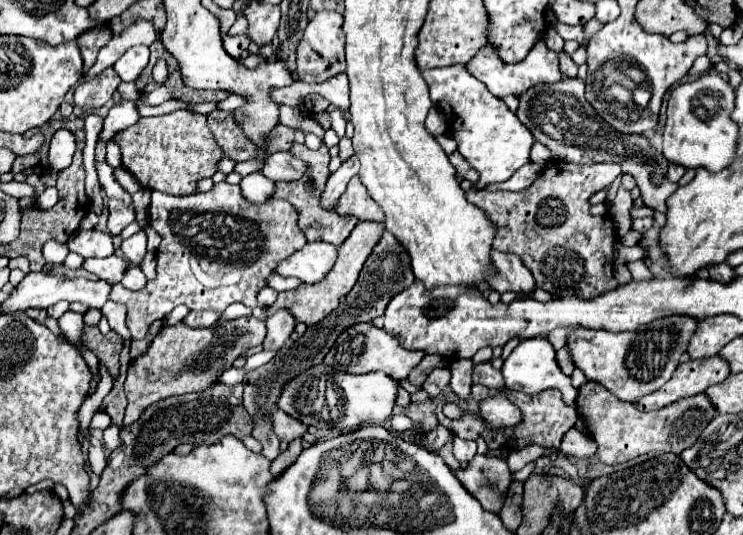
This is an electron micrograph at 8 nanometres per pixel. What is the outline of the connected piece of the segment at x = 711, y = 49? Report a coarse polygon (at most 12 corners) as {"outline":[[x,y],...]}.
{"outline":[[708,30],[705,32],[708,49],[706,55],[713,68],[722,61],[717,54],[718,42]]}

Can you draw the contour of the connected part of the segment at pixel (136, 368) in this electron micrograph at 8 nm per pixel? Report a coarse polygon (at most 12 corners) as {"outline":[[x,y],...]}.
{"outline":[[255,316],[163,326],[127,370],[123,426],[211,388],[265,338]]}

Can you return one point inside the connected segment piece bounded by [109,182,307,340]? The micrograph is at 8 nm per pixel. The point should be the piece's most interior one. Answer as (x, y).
(216, 248)

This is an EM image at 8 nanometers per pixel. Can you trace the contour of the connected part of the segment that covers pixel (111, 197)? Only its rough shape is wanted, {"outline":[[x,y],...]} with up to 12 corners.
{"outline":[[107,162],[95,164],[107,192],[109,232],[121,234],[135,220],[131,194]]}

